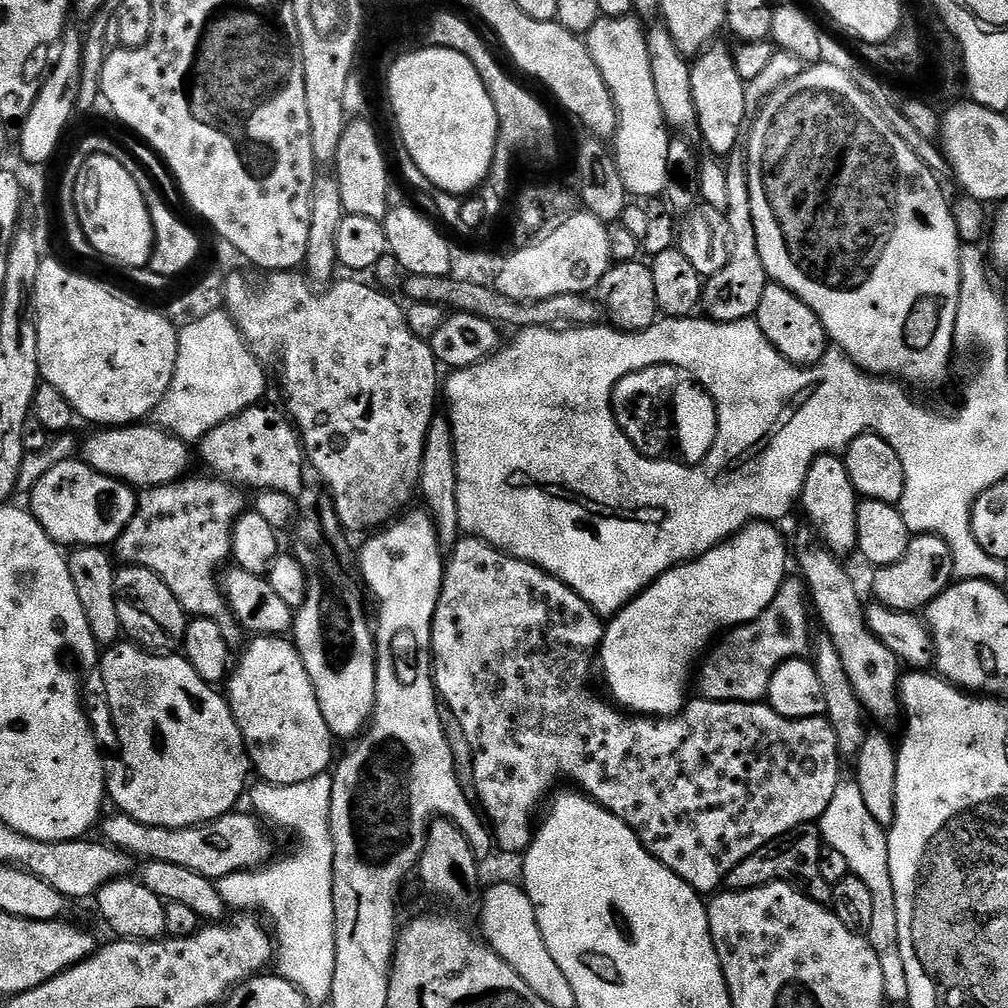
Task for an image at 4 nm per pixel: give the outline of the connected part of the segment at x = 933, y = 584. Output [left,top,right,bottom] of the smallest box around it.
[872,534,956,612]

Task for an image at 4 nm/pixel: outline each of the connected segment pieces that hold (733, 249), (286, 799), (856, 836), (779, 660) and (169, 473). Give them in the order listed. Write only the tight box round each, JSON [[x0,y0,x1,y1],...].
[[702,150,770,324],[216,784,336,1005],[818,779,908,1005],[698,575,814,704],[82,422,194,489]]

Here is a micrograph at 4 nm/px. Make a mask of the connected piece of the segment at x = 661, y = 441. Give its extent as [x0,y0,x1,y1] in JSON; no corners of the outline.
[612,364,680,459]

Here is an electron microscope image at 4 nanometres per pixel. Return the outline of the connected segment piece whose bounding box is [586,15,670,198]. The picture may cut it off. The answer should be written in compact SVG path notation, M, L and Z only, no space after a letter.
M631 15L603 17L586 33L586 43L614 98L618 114L614 155L629 197L660 198L664 195L664 187L668 181L666 150L670 129L664 122L662 106L658 106L658 93L654 91L646 28L639 23L643 24Z

